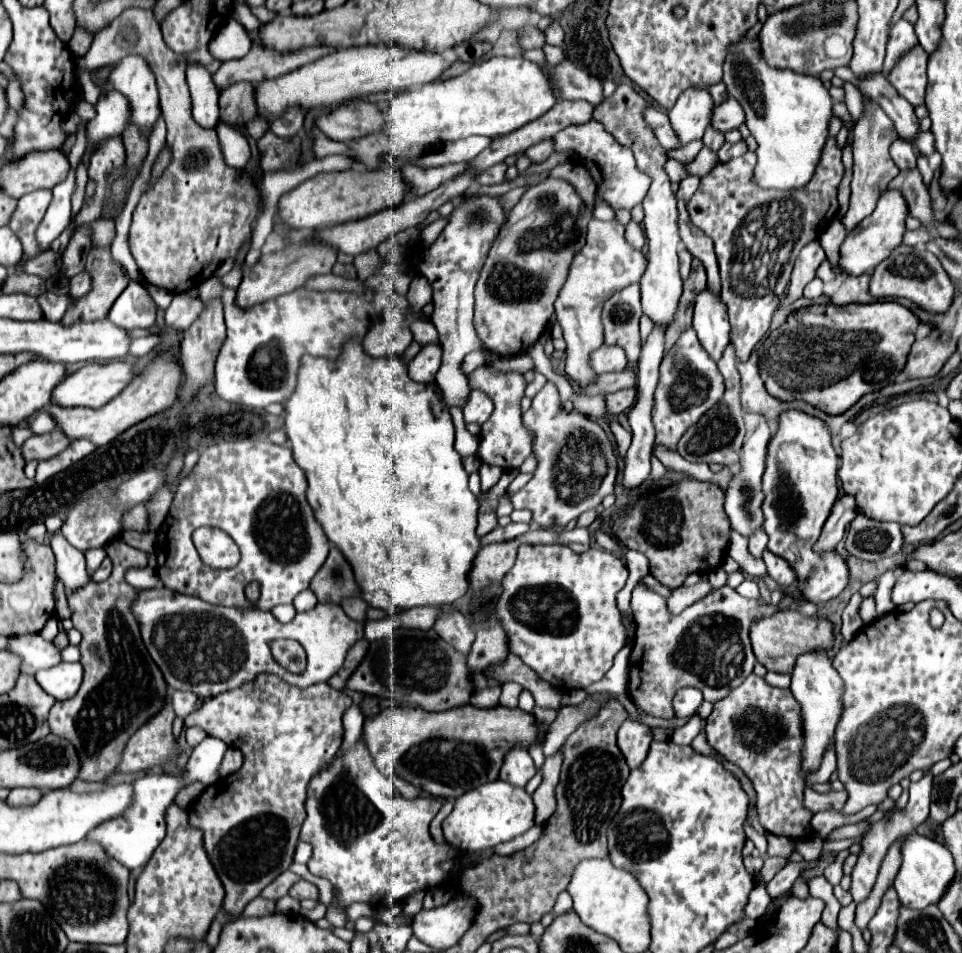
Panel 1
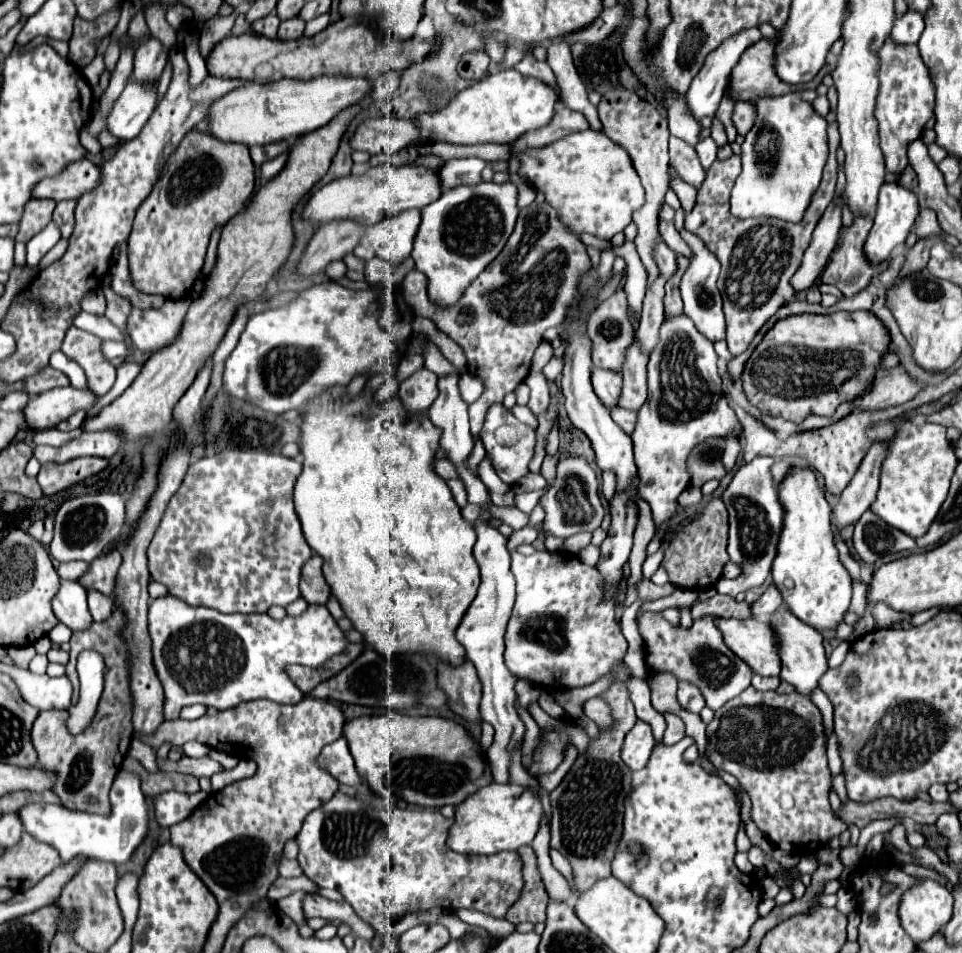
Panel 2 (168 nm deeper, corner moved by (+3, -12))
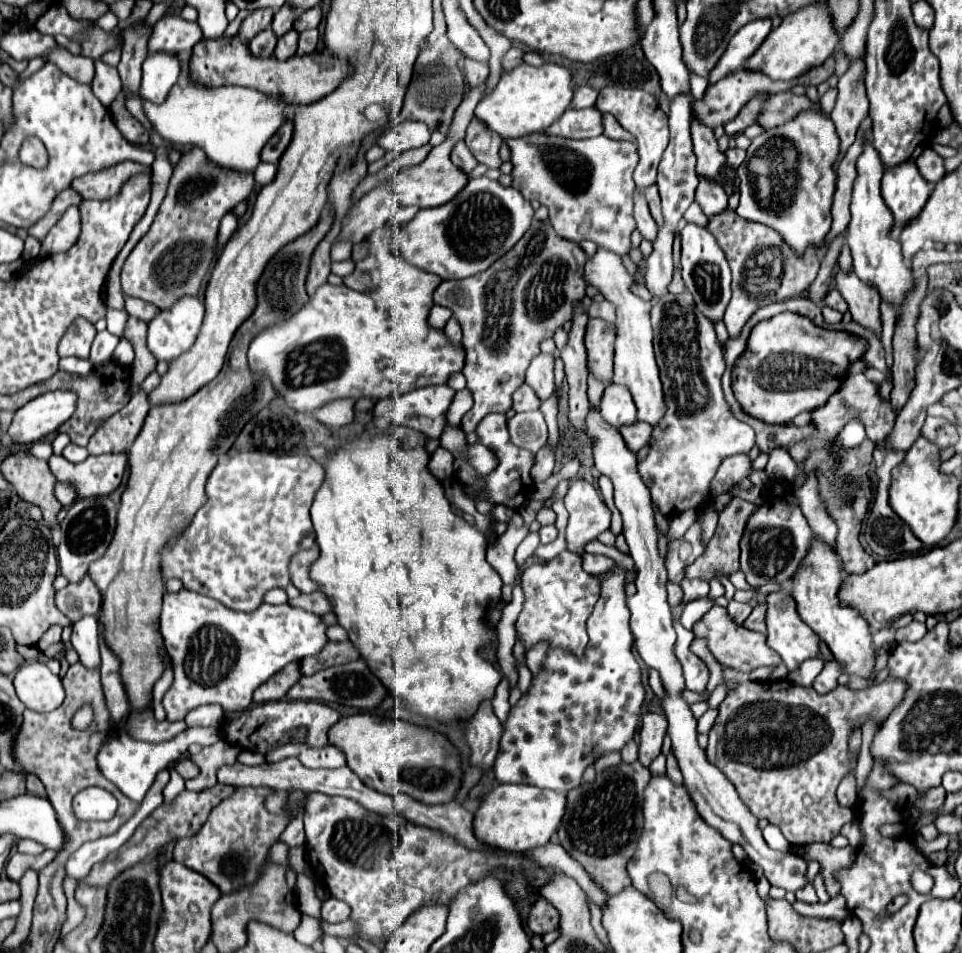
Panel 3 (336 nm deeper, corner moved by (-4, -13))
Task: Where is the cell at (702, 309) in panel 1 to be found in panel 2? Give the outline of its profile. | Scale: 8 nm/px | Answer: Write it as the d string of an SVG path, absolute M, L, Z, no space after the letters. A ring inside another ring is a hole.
M681 230L681 236L693 248L691 264L689 264L689 268L687 268L687 272L683 274L683 280L681 280L681 296L683 296L683 304L685 304L685 314L695 322L695 328L707 340L711 340L711 342L725 340L725 316L723 316L723 308L721 308L721 294L717 290L719 260L691 232Z

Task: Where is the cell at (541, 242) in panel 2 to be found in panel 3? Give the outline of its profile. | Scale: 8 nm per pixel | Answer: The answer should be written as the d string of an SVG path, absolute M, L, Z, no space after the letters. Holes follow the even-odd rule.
M534 221L528 233L524 233L524 237L514 245L514 249L500 257L500 265L496 261L496 265L490 265L482 273L466 279L442 281L438 285L434 303L452 309L462 327L462 347L466 351L466 365L462 369L462 375L466 377L468 389L474 399L472 409L460 421L460 427L466 433L472 433L488 413L506 413L512 407L512 393L524 383L524 373L532 357L540 351L538 341L552 337L556 327L570 321L572 301L584 297L584 261L586 255L578 243L558 237L548 221Z

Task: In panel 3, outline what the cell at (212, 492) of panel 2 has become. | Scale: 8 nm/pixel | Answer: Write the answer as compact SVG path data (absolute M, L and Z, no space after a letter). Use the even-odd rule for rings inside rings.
M246 451L234 455L230 461L218 463L206 483L208 503L196 511L184 533L176 537L162 553L164 579L178 577L186 589L222 601L234 611L252 611L260 607L266 591L290 585L290 557L300 549L312 547L316 541L310 521L310 507L322 481L324 467L310 455L272 455Z

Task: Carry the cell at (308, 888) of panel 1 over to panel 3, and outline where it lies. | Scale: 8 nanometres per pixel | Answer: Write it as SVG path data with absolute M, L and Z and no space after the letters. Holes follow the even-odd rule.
M328 897L322 903L322 919L326 923L340 923L340 921L346 921L348 917L350 917L350 907L344 901Z

